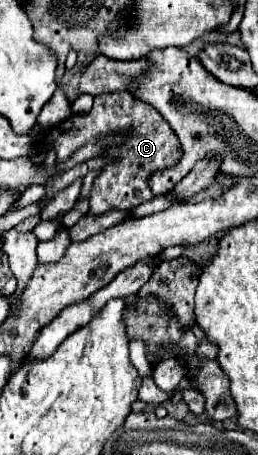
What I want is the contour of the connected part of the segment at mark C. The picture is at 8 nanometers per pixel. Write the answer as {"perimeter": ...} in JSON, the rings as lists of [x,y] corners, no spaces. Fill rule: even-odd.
{"perimeter":[[[130,91],[102,93],[94,97],[92,111],[86,115],[72,115],[64,125],[50,127],[40,133],[34,141],[36,151],[54,151],[56,163],[66,163],[78,149],[88,141],[106,141],[114,135],[122,135],[122,143],[110,143],[104,147],[100,157],[112,157],[114,161],[104,165],[96,175],[90,193],[90,213],[104,215],[112,209],[132,209],[144,201],[154,199],[150,189],[150,177],[158,171],[174,167],[182,159],[182,145],[176,139],[176,133],[164,121],[164,117],[148,103],[136,101]]]}

